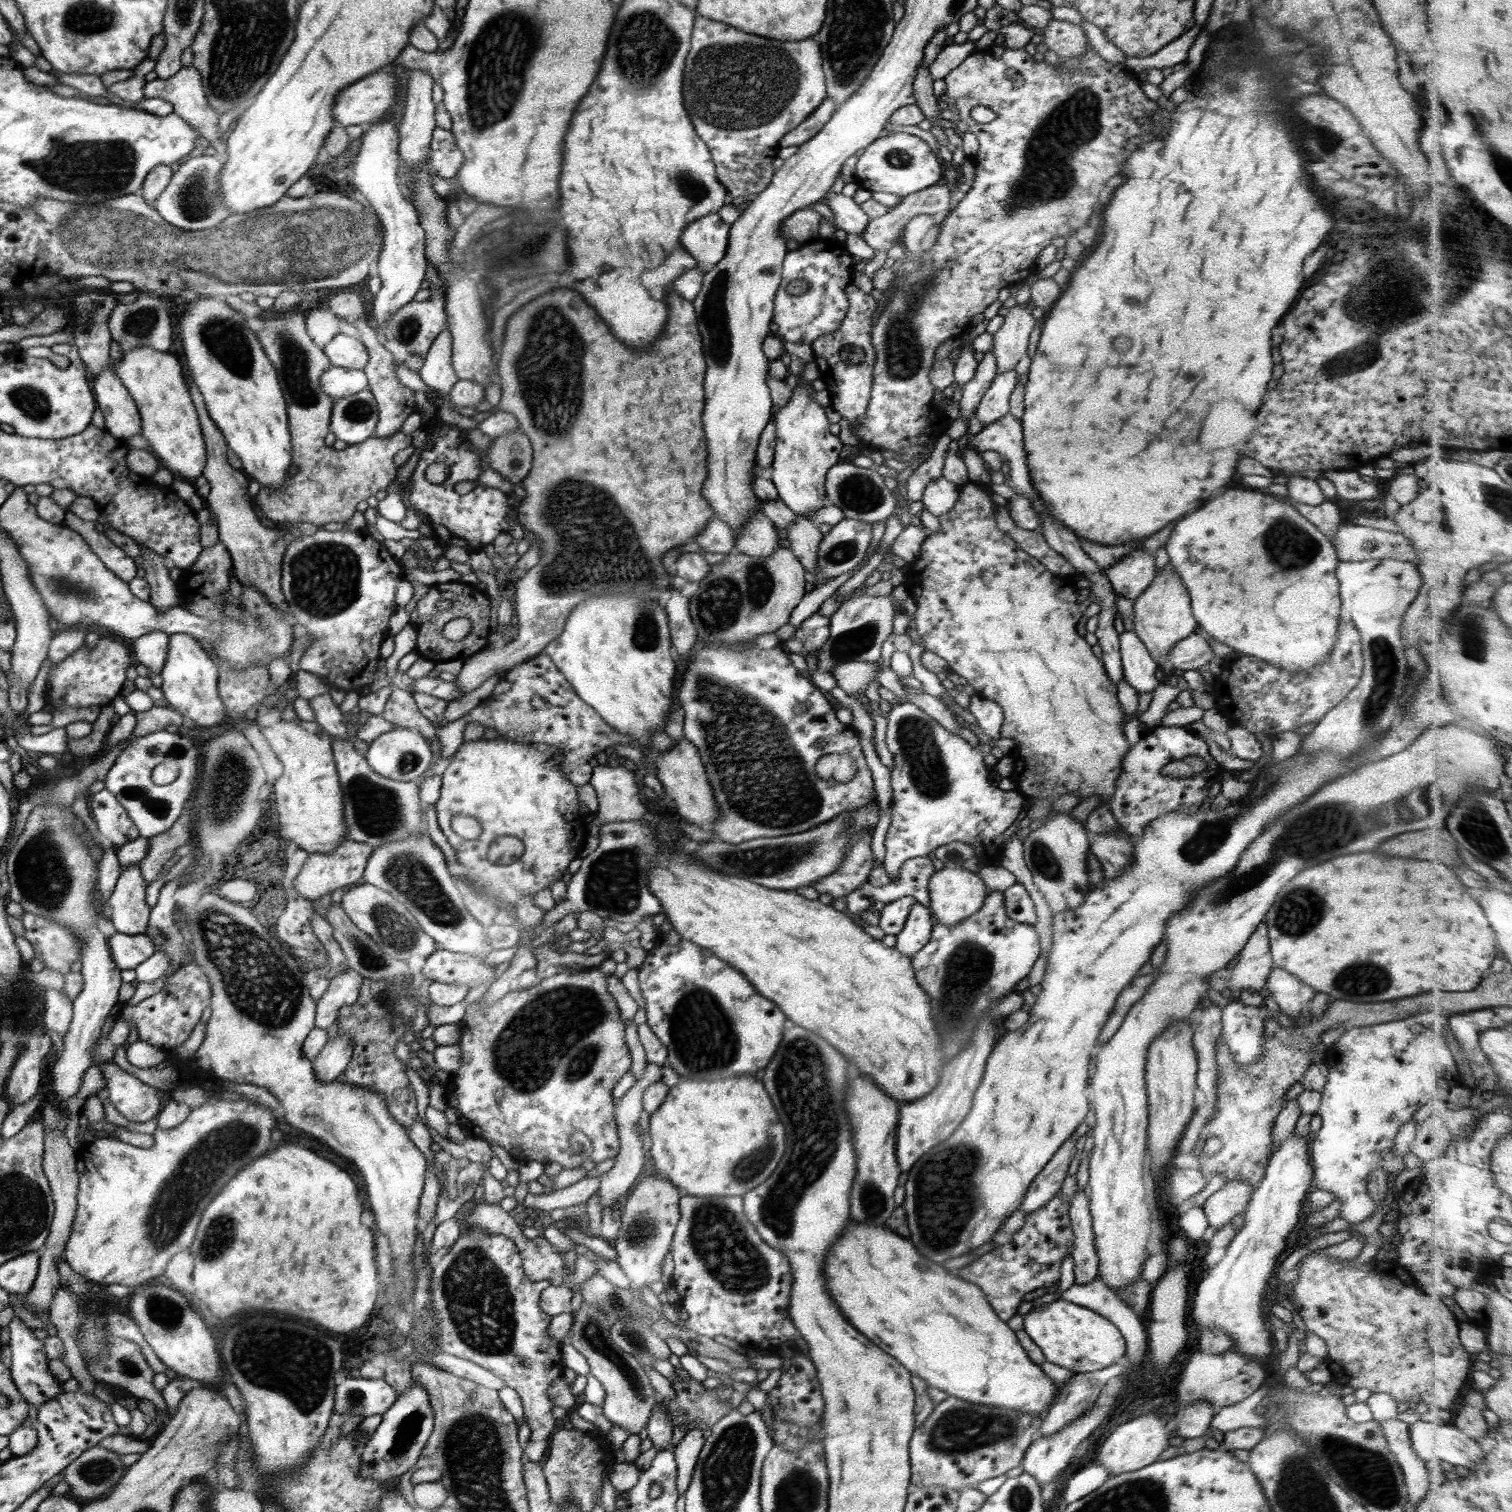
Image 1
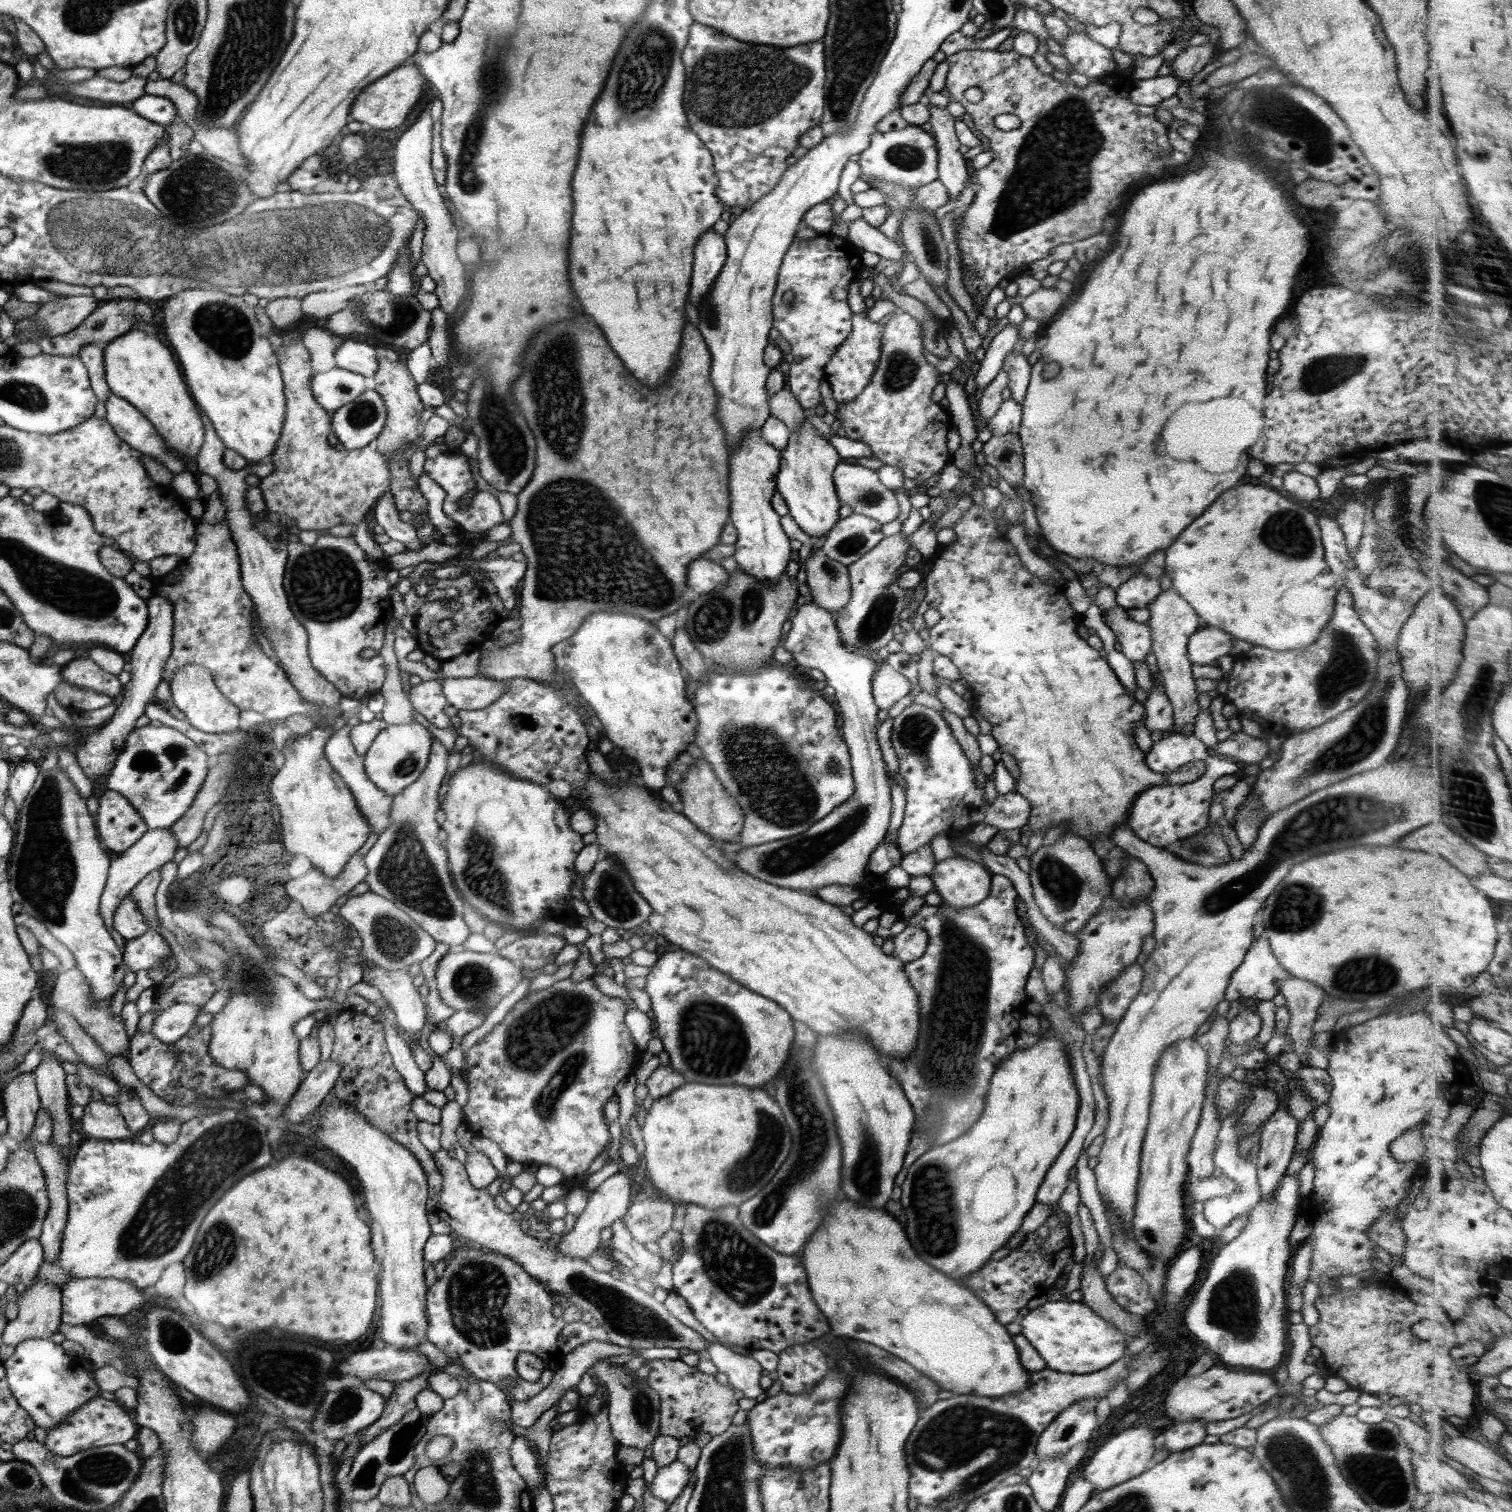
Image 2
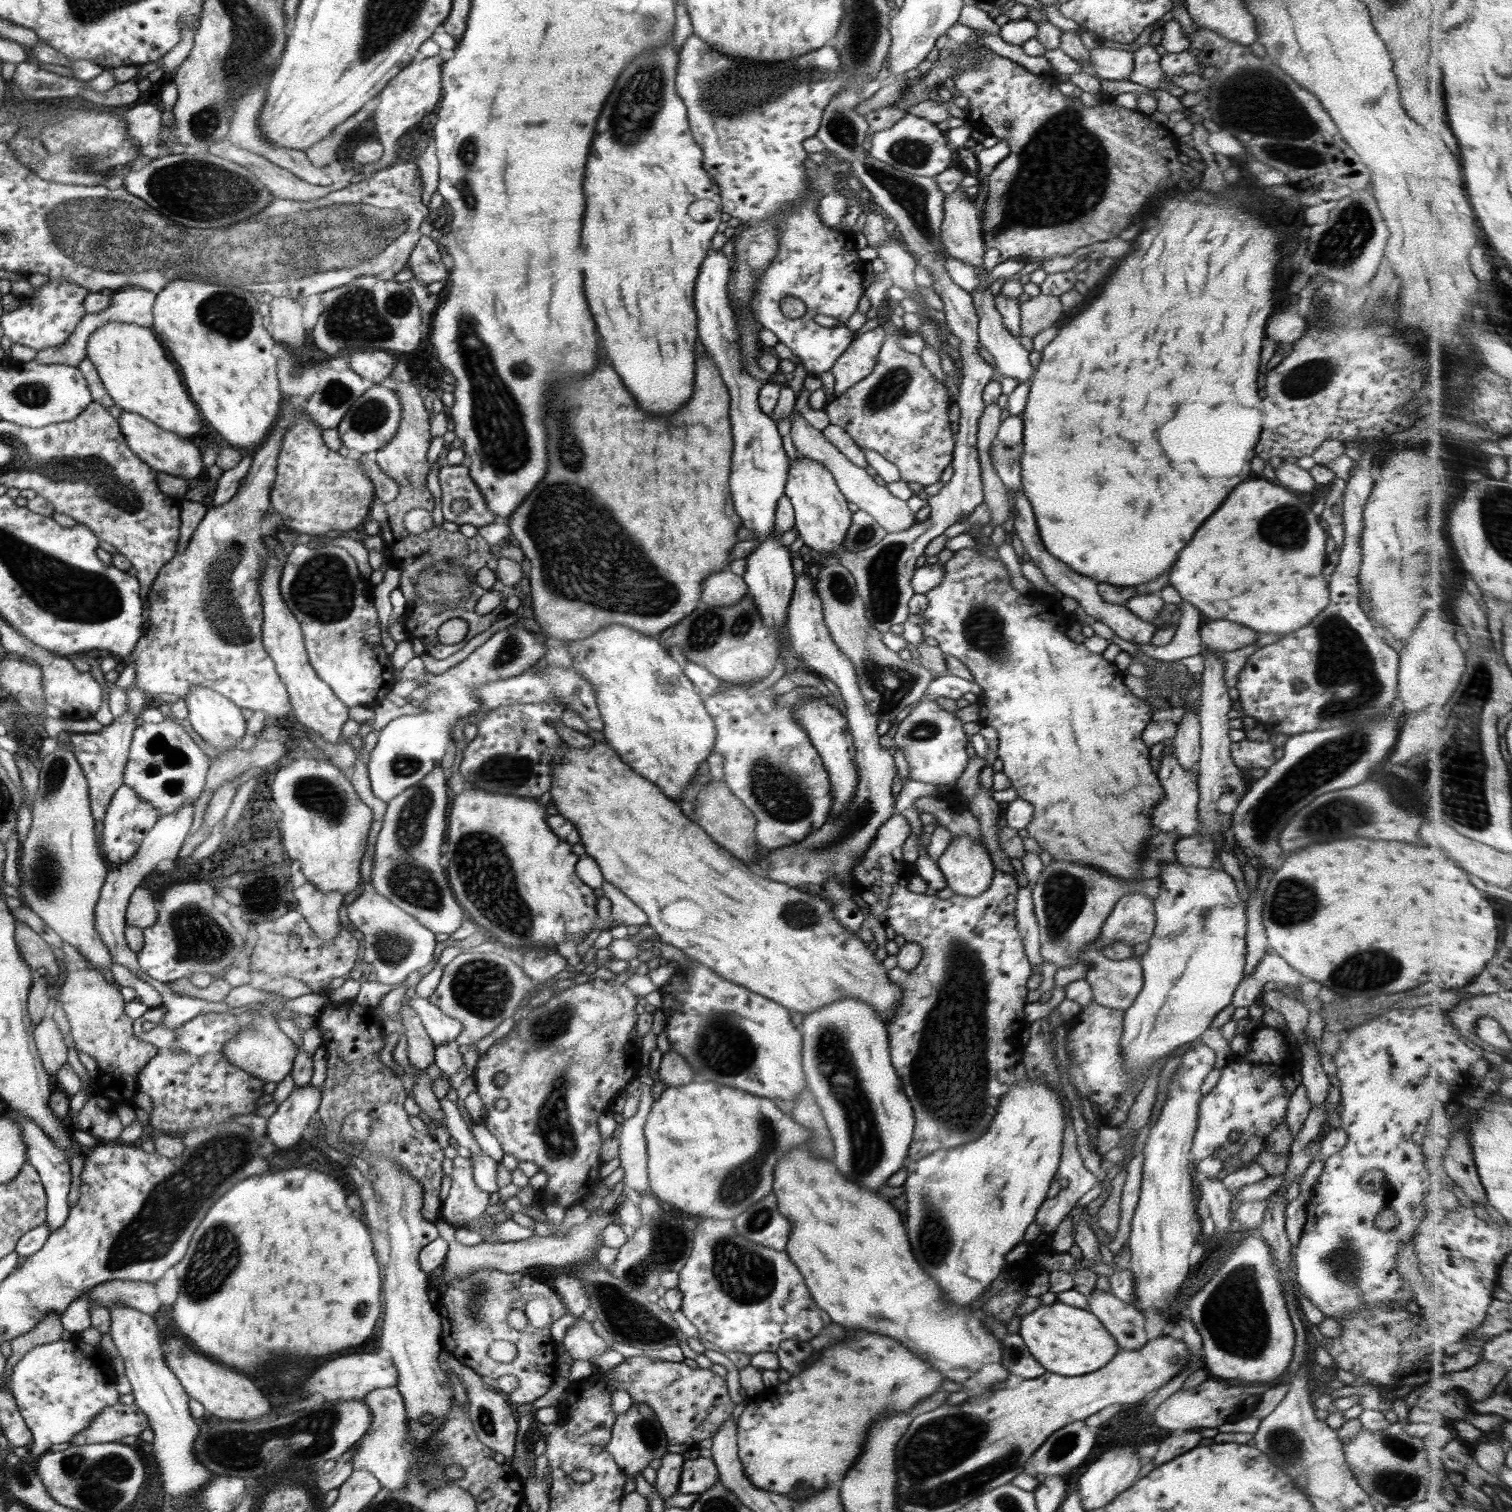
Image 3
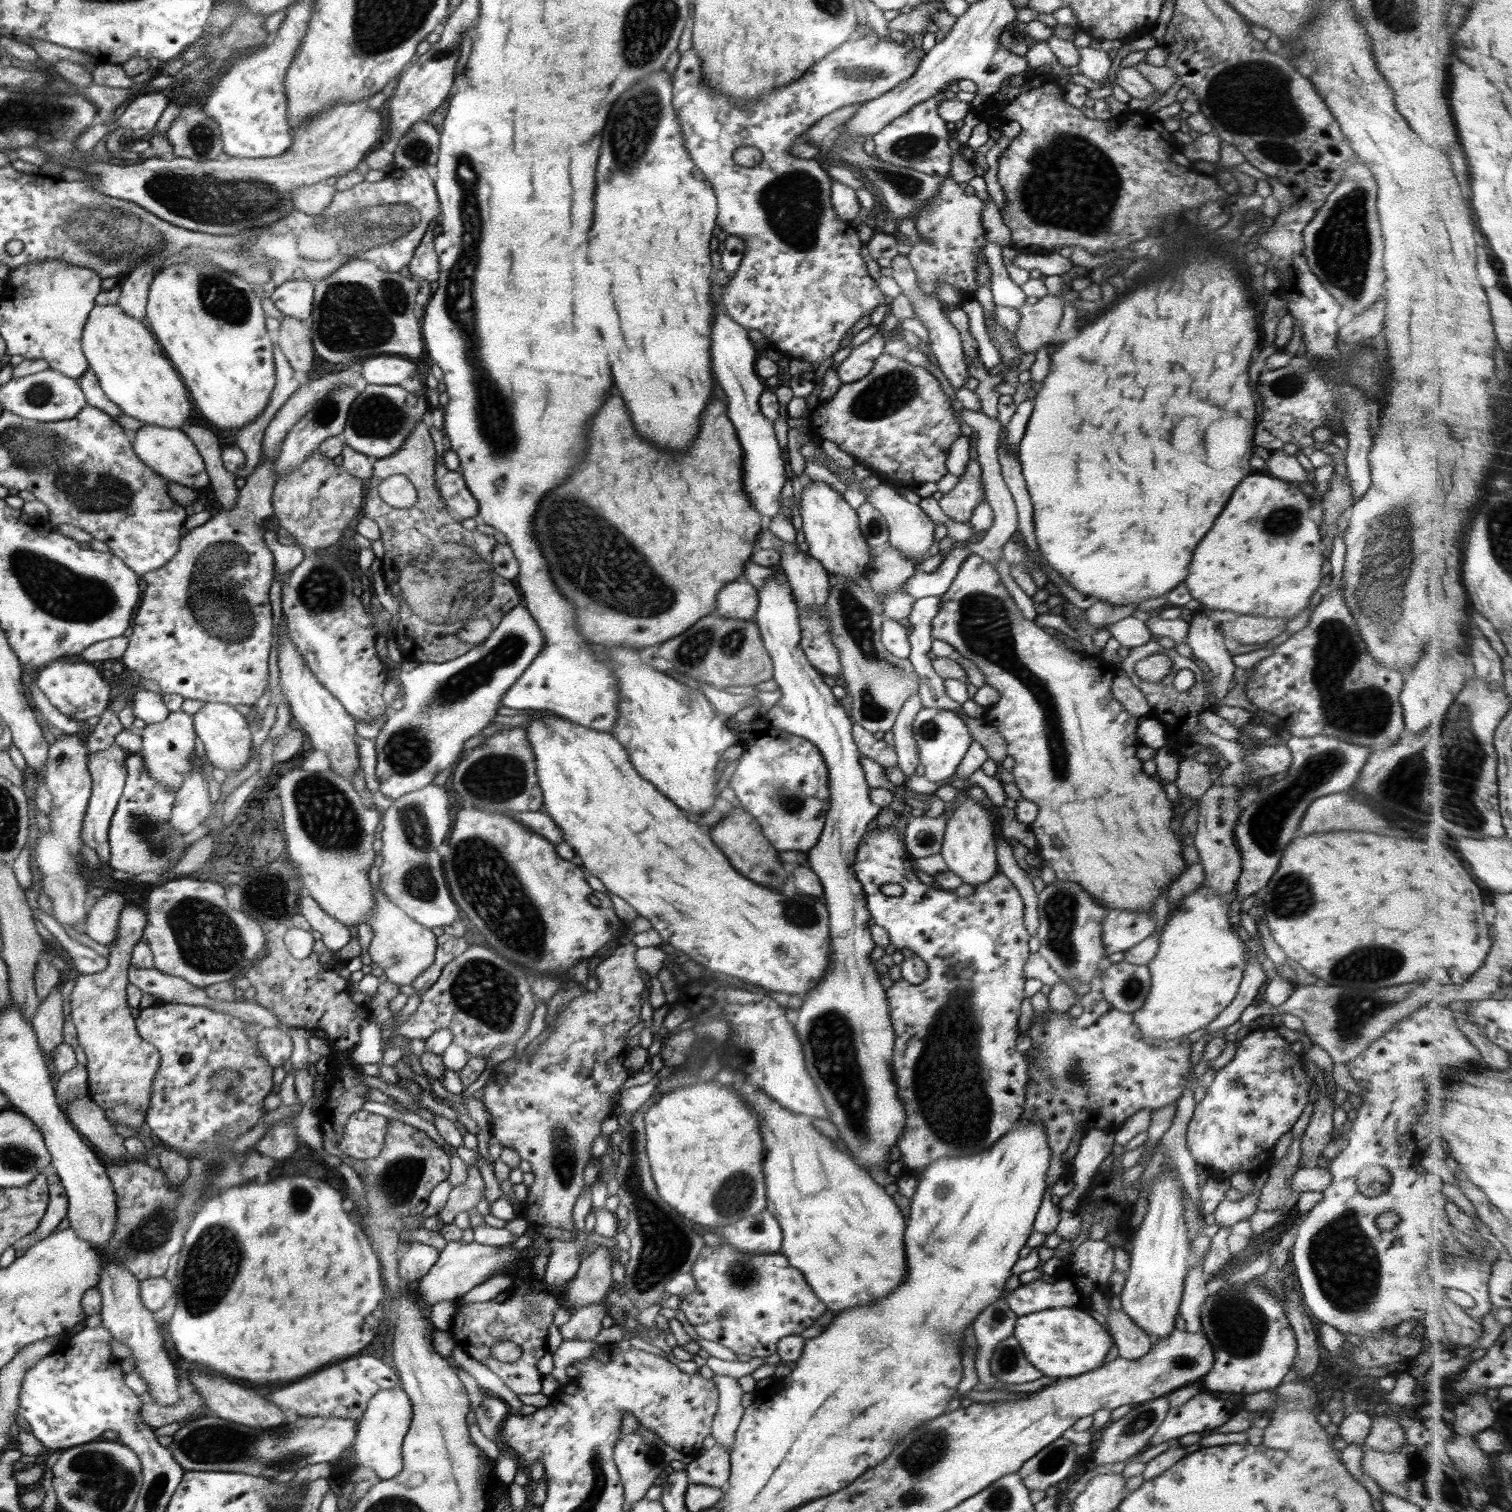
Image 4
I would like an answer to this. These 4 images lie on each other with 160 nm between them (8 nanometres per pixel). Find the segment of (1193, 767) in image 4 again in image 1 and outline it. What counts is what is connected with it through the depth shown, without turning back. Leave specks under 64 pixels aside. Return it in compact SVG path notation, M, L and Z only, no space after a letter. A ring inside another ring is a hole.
M1171 564L1164 569L1157 569L1154 580L1148 588L1136 597L1134 603L1134 632L1146 645L1150 656L1157 661L1159 666L1166 666L1164 658L1167 658L1170 649L1183 638L1190 636L1198 626L1192 616L1191 598L1184 583Z

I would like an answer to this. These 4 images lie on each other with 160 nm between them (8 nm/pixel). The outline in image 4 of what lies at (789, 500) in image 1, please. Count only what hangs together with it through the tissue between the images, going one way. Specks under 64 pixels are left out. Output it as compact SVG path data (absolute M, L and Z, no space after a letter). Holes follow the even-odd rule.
M806 480L806 485L803 488L803 494L800 500L800 516L802 518L802 530L805 534L806 544L809 544L809 556L819 560L827 572L832 572L837 576L841 576L851 582L857 582L865 586L865 568L869 564L870 550L863 534L860 532L858 516L845 501L844 496L828 487L826 483L816 480Z

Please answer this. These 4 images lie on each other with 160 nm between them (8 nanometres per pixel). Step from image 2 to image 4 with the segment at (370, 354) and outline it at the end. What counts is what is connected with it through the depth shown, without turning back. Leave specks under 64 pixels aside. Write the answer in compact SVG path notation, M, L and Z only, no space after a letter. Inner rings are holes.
M386 356L386 358L374 358L364 360L361 364L361 374L368 385L399 385L404 380L419 376L420 370L408 360Z

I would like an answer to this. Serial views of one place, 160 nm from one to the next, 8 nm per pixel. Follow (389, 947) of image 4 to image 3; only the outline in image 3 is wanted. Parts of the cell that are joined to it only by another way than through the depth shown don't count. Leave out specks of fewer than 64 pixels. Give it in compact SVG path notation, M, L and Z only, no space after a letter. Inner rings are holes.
M364 732L355 736L350 743L357 754L356 762L348 774L348 779L353 784L358 796L364 804L367 804L372 811L373 819L364 856L360 860L360 877L363 878L363 891L355 900L347 906L346 912L354 929L360 930L364 936L364 955L363 962L373 968L373 978L382 984L396 985L402 983L412 973L425 967L433 960L434 950L436 950L437 939L431 930L420 924L412 915L404 912L400 907L392 904L385 896L378 894L371 883L372 867L375 858L375 844L380 832L383 818L388 807L388 803L376 798L371 789L371 780L366 763L361 757L361 746L363 745Z

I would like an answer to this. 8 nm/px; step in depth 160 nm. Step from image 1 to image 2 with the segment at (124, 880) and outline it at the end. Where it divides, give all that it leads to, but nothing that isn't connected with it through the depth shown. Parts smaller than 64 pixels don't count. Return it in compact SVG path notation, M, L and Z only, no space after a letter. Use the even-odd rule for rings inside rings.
M127 894L116 909L114 920L114 929L123 936L125 940L132 940L149 929L145 918L138 910L137 902L129 894Z

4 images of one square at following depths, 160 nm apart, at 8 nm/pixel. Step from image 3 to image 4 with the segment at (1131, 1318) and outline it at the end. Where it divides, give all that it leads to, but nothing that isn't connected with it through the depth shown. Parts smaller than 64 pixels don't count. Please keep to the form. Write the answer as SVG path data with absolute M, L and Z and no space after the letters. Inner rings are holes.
M1110 1307L1110 1313L1106 1318L1120 1357L1138 1360L1153 1346L1149 1334L1131 1320L1122 1309L1115 1310Z

